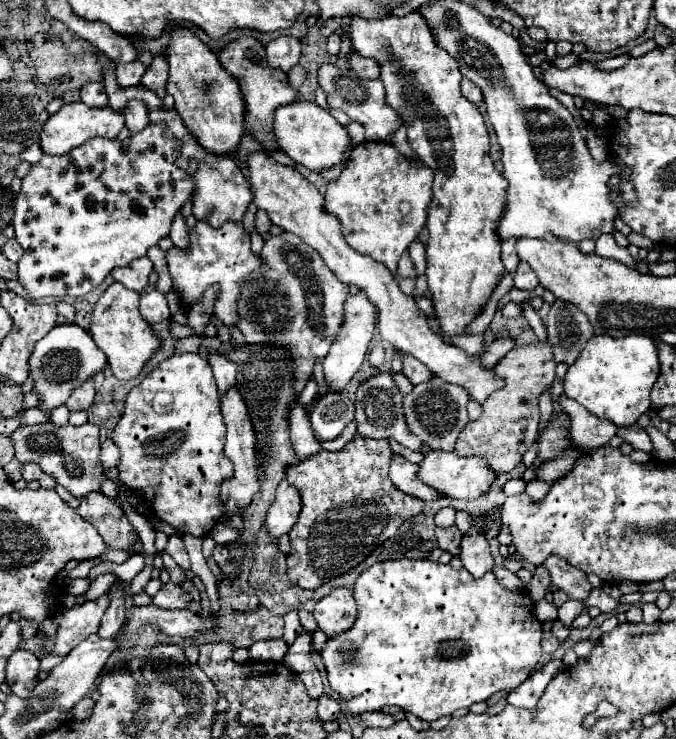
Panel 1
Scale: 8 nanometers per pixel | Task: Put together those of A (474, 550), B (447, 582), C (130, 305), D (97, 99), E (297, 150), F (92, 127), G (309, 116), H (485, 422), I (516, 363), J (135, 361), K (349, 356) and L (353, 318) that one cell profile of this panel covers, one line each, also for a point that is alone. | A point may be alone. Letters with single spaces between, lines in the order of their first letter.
A
B
C J
D
E G
F
H I
K L

